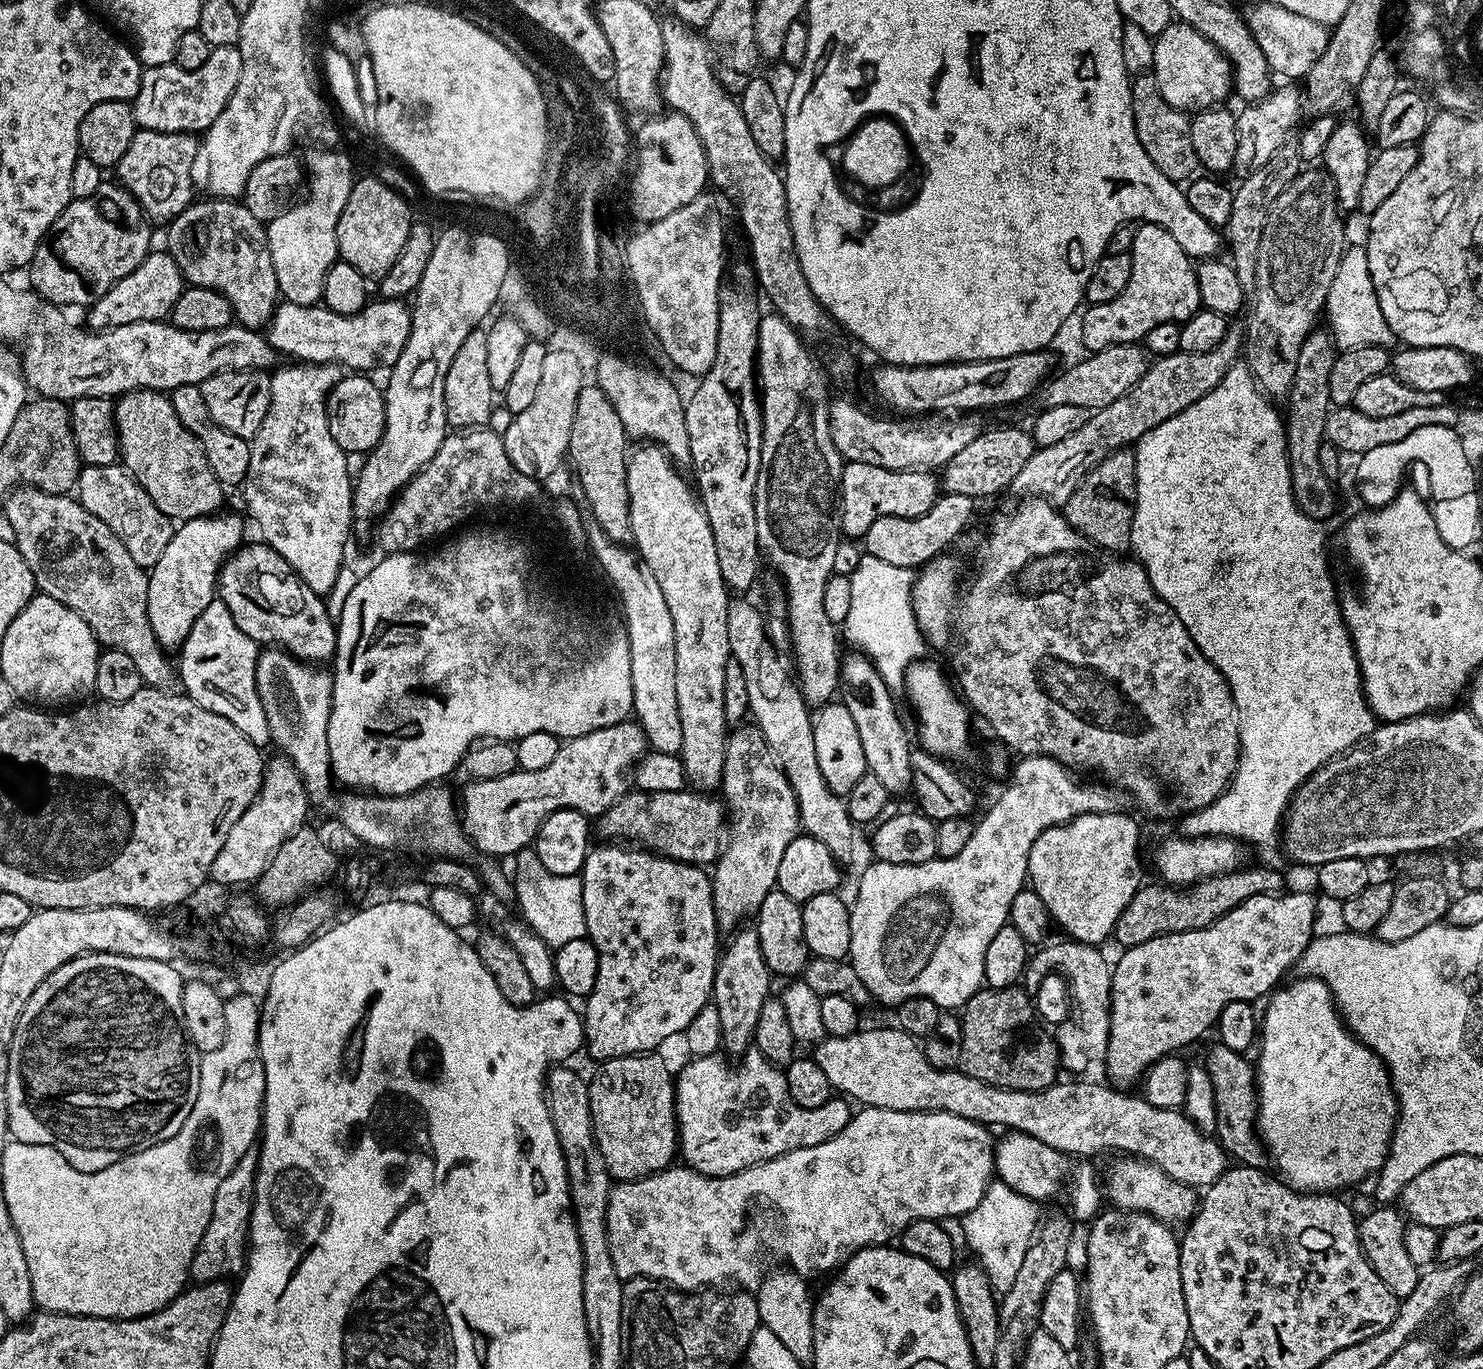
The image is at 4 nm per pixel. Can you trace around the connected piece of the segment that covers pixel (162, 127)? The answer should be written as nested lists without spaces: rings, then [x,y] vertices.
[[[222,46],[213,48],[206,63],[198,66],[198,70],[182,70],[176,63],[163,64],[153,68],[144,68],[140,74],[140,85],[135,100],[131,101],[132,113],[137,125],[155,132],[190,132],[203,134],[205,130],[226,110],[226,102],[234,94],[238,86],[238,78],[242,78],[242,54],[239,47]]]

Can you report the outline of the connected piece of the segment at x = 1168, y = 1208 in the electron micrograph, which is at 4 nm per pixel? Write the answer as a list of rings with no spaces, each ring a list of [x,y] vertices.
[[[1120,1154],[1109,1160],[1112,1161],[1108,1164],[1108,1173],[1102,1176],[1102,1192],[1111,1207],[1124,1208],[1128,1212],[1145,1212],[1169,1226],[1183,1225],[1196,1215],[1198,1192],[1191,1184],[1170,1178],[1170,1174],[1139,1156]]]

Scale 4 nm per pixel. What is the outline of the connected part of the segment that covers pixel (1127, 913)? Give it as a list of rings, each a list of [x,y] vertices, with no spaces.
[[[1241,866],[1234,872],[1223,872],[1199,880],[1191,886],[1176,887],[1163,882],[1145,883],[1136,891],[1134,898],[1130,898],[1126,910],[1118,914],[1114,940],[1120,943],[1121,949],[1133,948],[1142,946],[1142,942],[1150,942],[1150,938],[1155,936],[1205,928],[1234,910],[1234,906],[1246,902],[1246,898],[1254,898],[1258,894],[1276,894],[1285,887],[1283,871],[1267,866],[1248,867]]]

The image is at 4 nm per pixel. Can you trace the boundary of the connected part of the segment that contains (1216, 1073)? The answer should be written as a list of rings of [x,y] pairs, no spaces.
[[[1213,1043],[1208,1057],[1202,1060],[1214,1084],[1214,1106],[1216,1107],[1216,1131],[1214,1133],[1224,1151],[1237,1165],[1245,1168],[1264,1168],[1270,1157],[1260,1139],[1256,1127],[1256,1070],[1247,1055],[1227,1048],[1225,1044]]]

